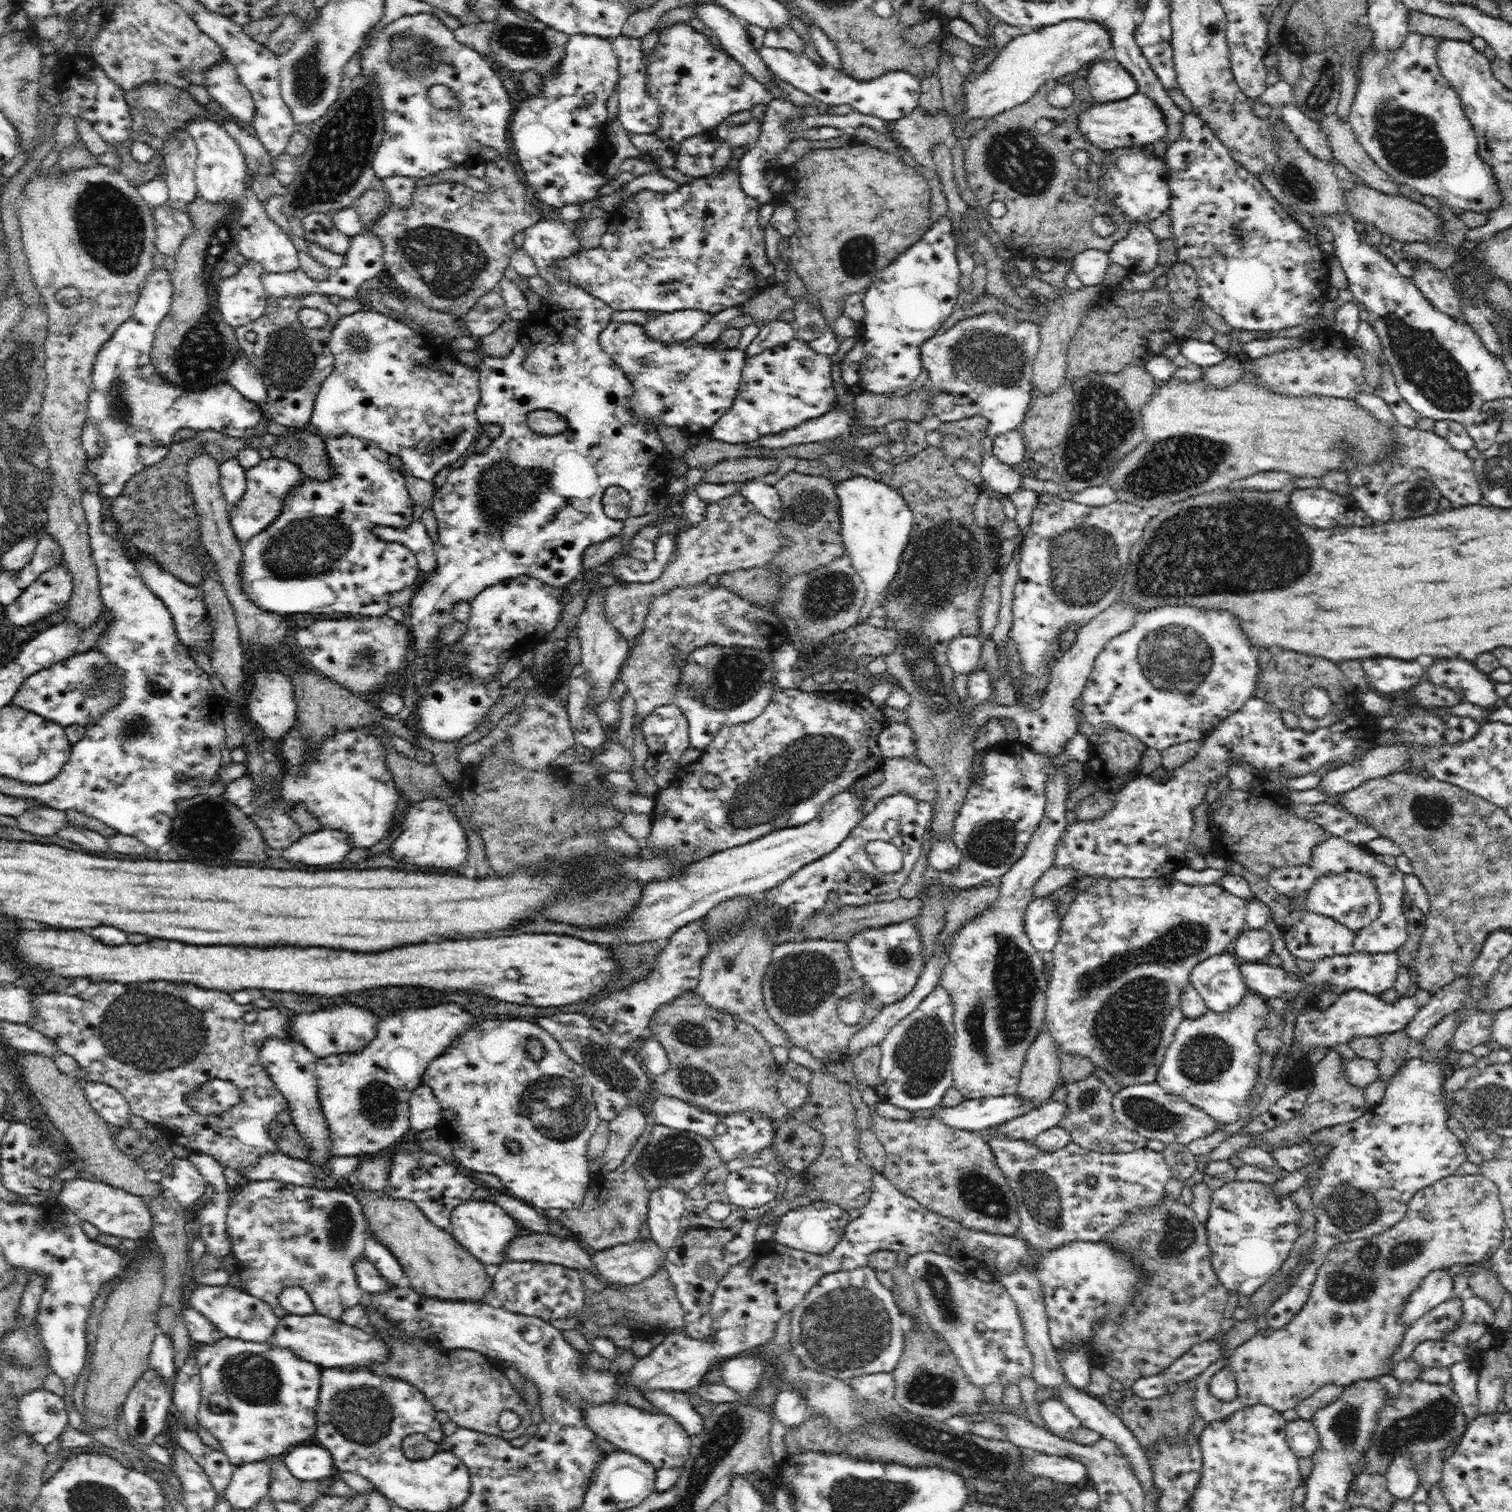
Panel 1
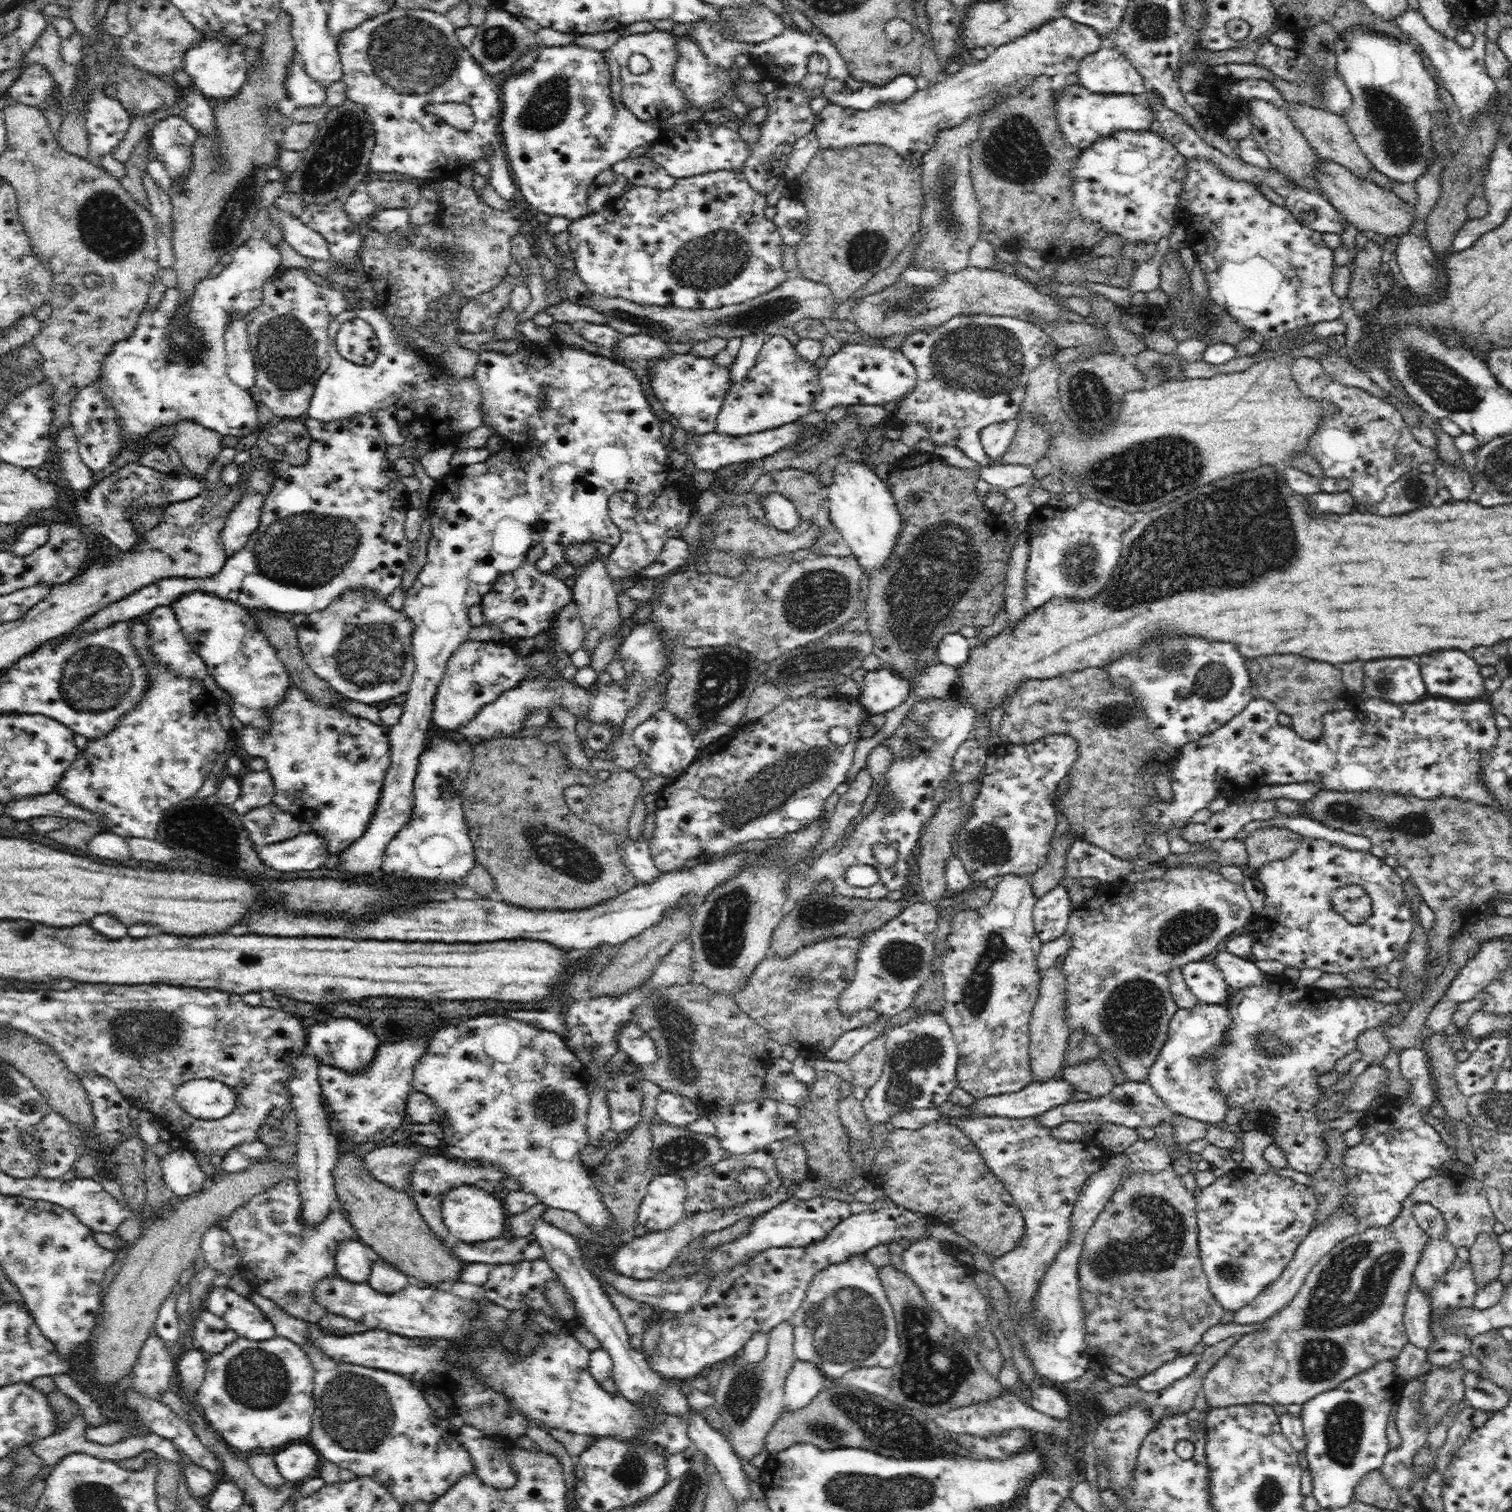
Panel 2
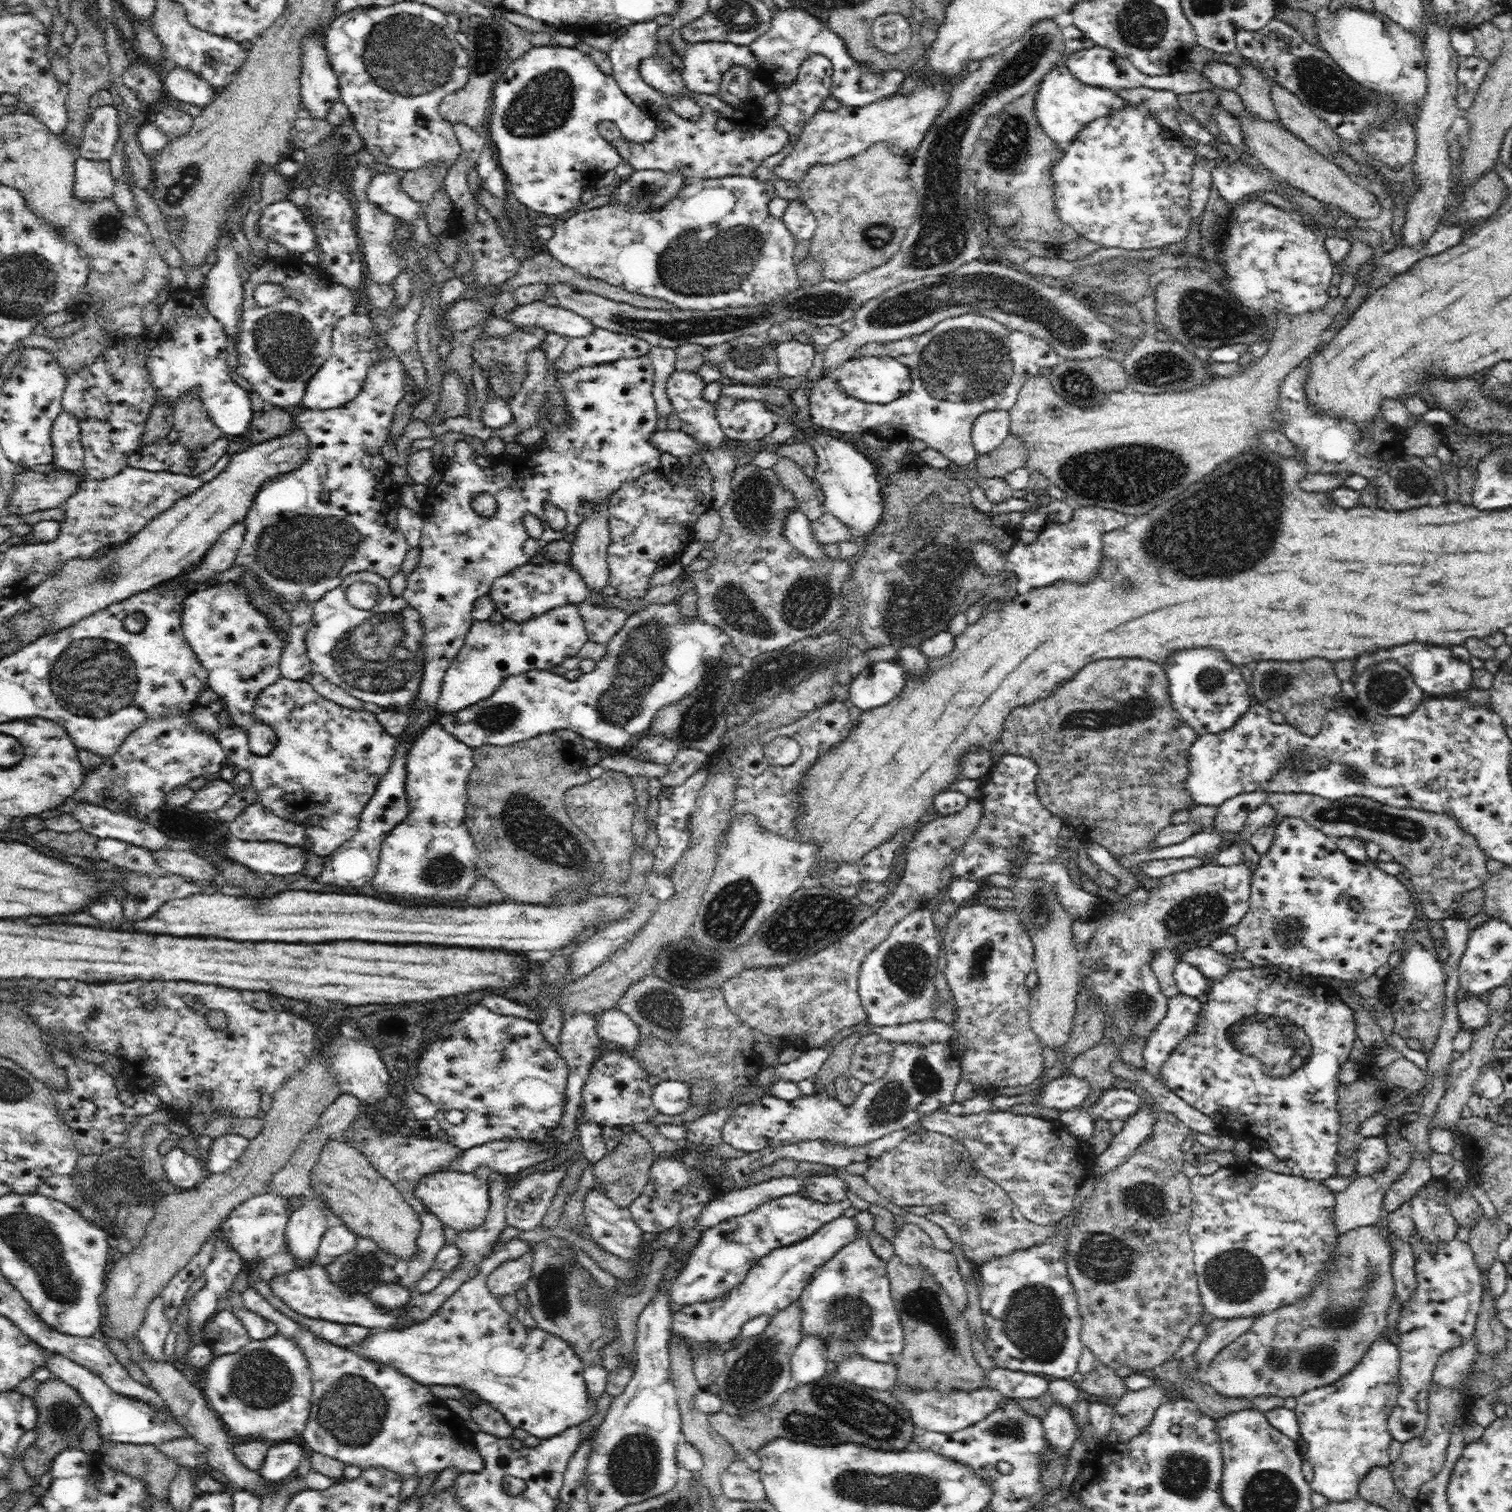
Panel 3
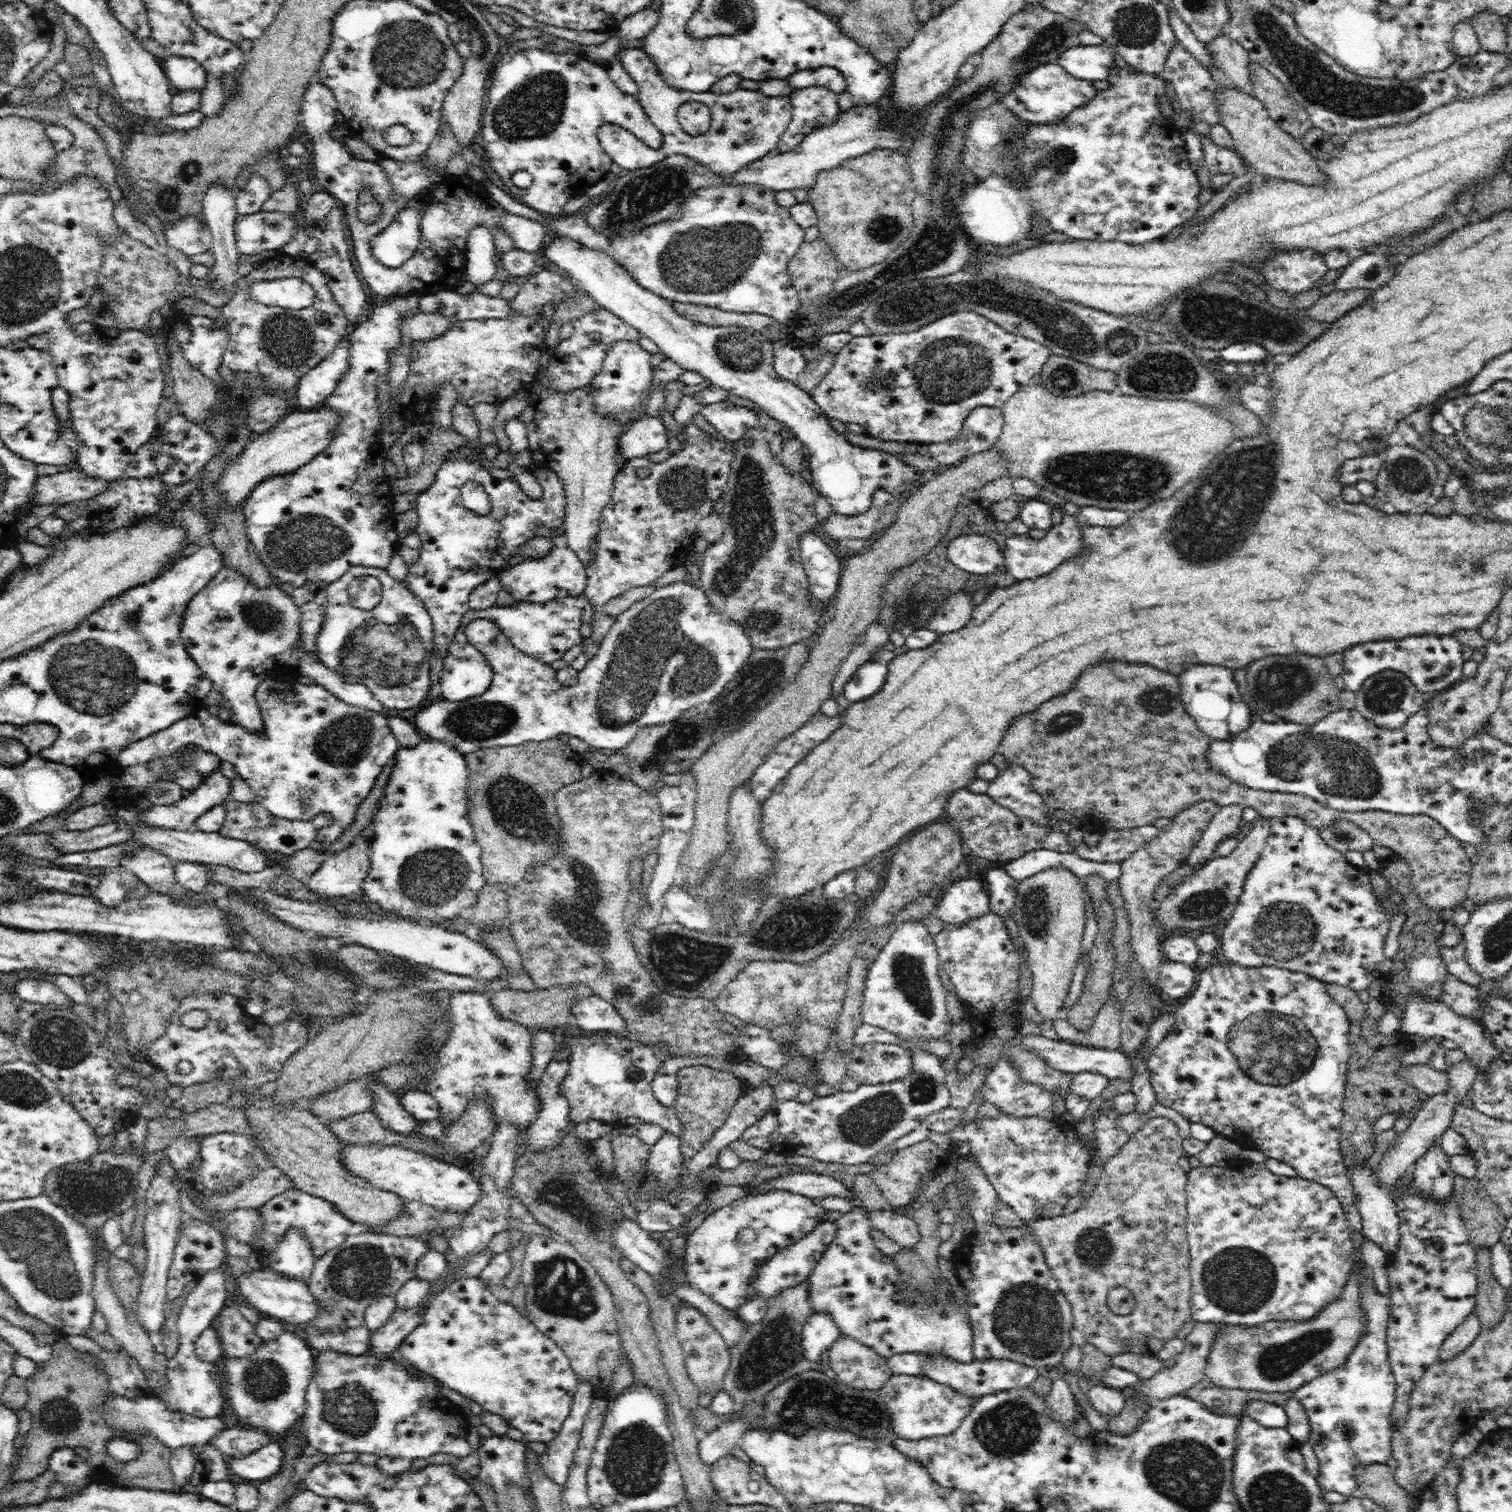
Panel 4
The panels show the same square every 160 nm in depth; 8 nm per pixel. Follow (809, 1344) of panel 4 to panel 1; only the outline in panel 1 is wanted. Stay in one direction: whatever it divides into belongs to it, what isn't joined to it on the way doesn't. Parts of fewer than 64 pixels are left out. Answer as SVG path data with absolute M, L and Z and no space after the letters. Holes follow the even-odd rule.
M780 1388L773 1404L773 1414L778 1421L787 1428L794 1428L804 1422L808 1413L806 1399L799 1390Z

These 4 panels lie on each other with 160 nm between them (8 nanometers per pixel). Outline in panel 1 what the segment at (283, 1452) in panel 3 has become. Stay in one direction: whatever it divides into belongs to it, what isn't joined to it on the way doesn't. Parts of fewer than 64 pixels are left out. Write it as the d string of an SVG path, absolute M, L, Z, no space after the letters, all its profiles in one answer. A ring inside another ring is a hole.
M298 1444L288 1450L281 1459L292 1475L301 1481L319 1481L335 1477L338 1471L338 1468L334 1466L330 1451L320 1444Z

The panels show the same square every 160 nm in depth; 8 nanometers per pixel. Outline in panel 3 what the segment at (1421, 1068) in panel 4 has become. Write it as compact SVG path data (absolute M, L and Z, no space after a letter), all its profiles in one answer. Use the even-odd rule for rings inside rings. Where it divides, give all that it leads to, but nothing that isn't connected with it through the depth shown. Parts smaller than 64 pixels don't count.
M1405 1057L1400 1058L1384 1068L1384 1076L1388 1084L1398 1086L1408 1094L1416 1095L1418 1092L1424 1092L1425 1085L1428 1081L1428 1072L1420 1070L1412 1061Z

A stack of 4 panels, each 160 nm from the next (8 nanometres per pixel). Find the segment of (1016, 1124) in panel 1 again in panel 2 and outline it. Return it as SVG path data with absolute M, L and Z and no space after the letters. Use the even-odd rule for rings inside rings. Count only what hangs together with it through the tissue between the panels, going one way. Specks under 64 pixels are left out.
M1128 1081L1116 1085L1107 1096L1101 1097L1100 1099L1094 1101L1082 1100L1082 1102L1066 1102L1066 1104L1062 1104L1062 1106L1048 1109L1036 1118L1038 1118L1038 1123L1042 1125L1042 1127L1050 1129L1054 1129L1064 1122L1073 1121L1080 1124L1108 1122L1136 1130L1141 1127L1154 1129L1163 1121L1172 1124L1175 1122L1173 1116L1179 1116L1179 1114L1168 1109L1166 1104L1161 1102L1147 1081Z

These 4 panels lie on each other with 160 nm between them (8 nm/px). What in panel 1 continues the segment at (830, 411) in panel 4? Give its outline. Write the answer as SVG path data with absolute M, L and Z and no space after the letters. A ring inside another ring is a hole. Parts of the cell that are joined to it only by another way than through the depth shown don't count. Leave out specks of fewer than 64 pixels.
M997 311L985 312L980 315L959 320L954 325L931 336L920 344L920 360L922 368L928 372L929 383L925 386L930 391L930 414L940 418L941 422L958 421L980 415L988 419L988 430L982 440L981 477L986 485L1003 495L1013 493L1022 482L1022 475L1012 469L992 452L992 444L996 436L1006 434L1010 430L1019 429L1028 410L1029 404L1035 396L1033 385L1033 364L1040 346L1040 325L1029 321L1008 318Z

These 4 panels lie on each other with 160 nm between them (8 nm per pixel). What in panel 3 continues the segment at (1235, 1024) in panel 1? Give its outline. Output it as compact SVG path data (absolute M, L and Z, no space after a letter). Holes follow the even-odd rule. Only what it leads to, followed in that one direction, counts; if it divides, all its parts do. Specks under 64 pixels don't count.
M1178 994L1168 999L1166 1016L1148 1037L1143 1048L1145 1070L1164 1083L1161 1069L1171 1058L1170 1052L1194 1032L1202 1012L1203 998Z

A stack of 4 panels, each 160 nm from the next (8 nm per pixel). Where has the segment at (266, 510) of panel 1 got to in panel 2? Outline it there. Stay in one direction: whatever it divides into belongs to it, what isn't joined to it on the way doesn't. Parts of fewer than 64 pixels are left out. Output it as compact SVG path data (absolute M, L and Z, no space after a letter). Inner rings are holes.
M254 469L249 474L249 479L245 484L247 486L245 495L241 496L241 501L235 504L231 513L226 517L220 534L226 558L242 550L246 541L258 528L264 498L270 492L272 480L277 474L278 472L274 474L274 471L266 471L266 469Z

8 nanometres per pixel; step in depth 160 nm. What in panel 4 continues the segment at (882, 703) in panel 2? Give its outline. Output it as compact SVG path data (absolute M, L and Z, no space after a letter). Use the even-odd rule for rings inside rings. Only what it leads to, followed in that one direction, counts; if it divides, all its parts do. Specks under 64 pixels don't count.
M874 660L864 662L846 681L843 694L852 703L870 698L884 686L886 676L888 676L888 664L880 664Z

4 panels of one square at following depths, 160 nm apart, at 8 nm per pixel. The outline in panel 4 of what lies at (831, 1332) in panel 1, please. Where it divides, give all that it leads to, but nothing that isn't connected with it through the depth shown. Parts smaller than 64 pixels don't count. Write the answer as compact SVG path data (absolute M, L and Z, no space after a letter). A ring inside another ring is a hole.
M854 1208L834 1221L838 1227L836 1236L808 1278L813 1312L827 1312L842 1335L874 1349L885 1359L904 1352L936 1352L960 1362L974 1360L968 1312L956 1303L946 1279L942 1280L944 1298L906 1290L905 1301L892 1300L892 1294L900 1288L901 1276L893 1257L887 1258L875 1247L866 1214L865 1210Z

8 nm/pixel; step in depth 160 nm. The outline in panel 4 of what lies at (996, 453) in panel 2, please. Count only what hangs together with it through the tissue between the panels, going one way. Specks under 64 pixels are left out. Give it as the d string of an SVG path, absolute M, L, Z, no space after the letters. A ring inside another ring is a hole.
M978 406L966 416L960 434L948 442L928 443L929 456L948 467L967 456L990 450L996 444L1003 426L1001 409Z

